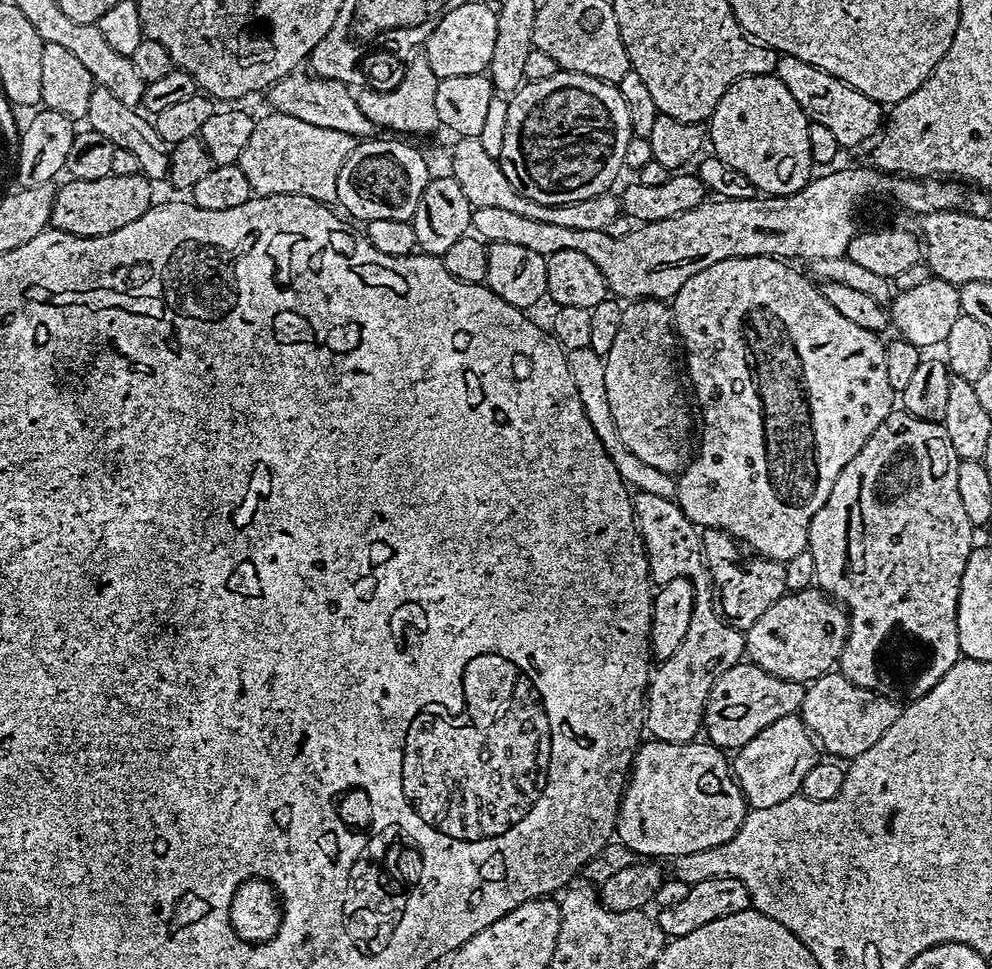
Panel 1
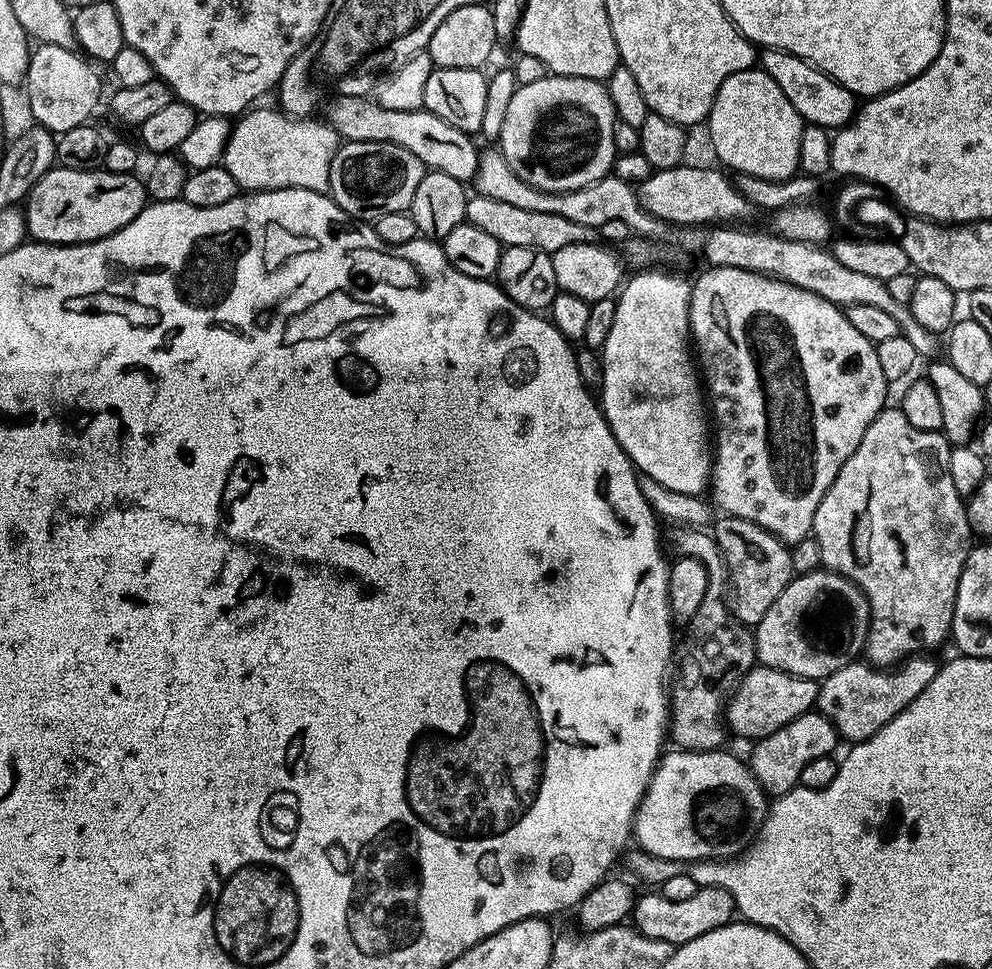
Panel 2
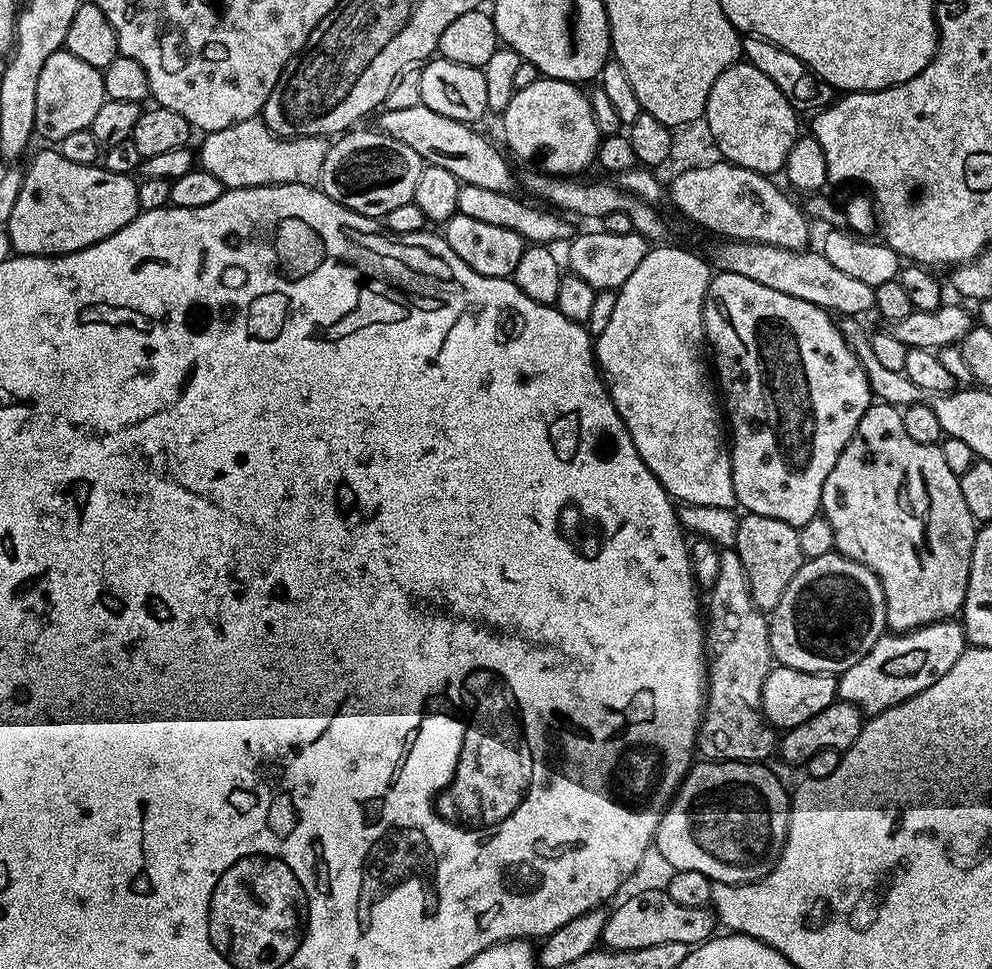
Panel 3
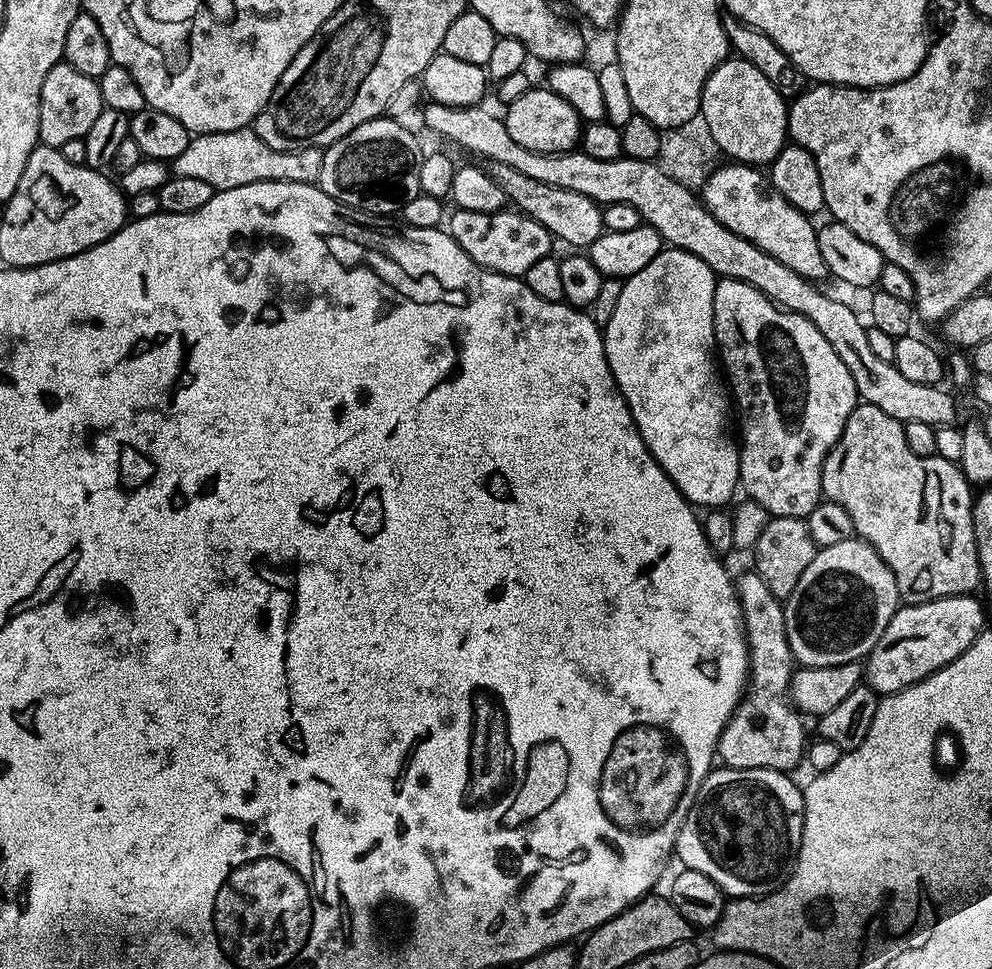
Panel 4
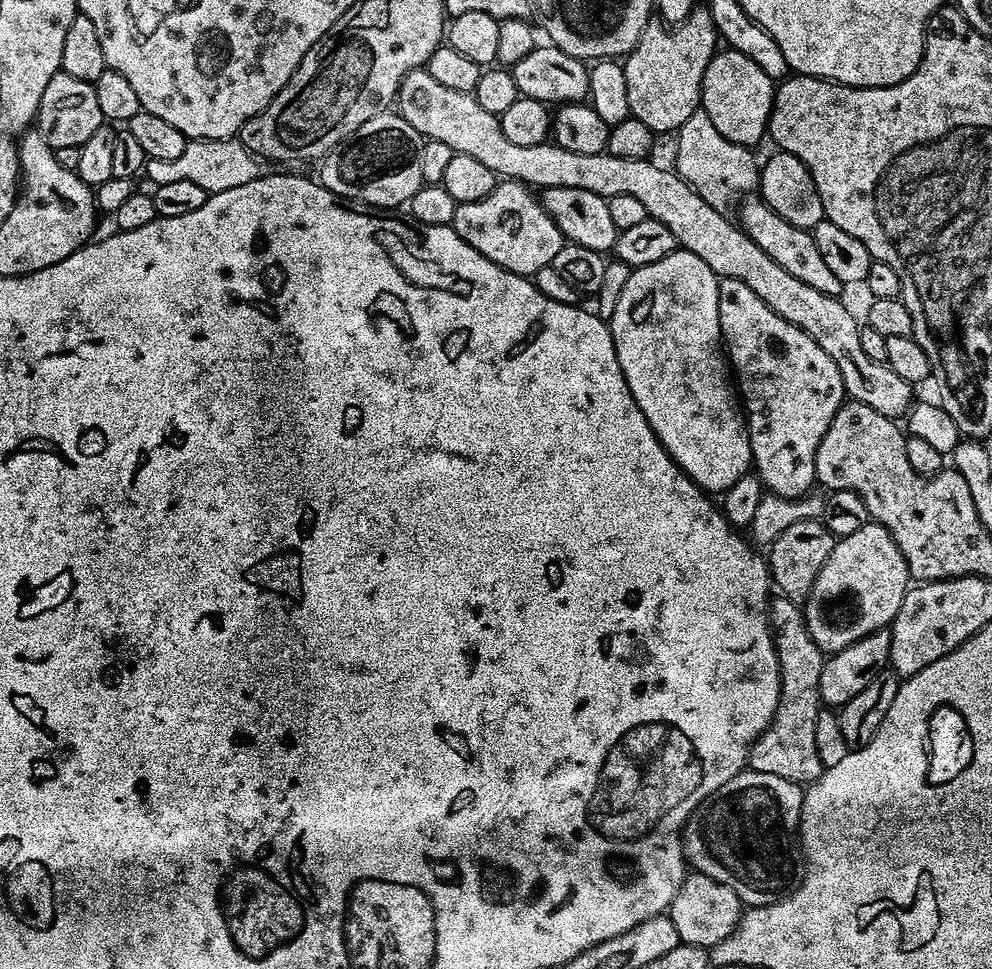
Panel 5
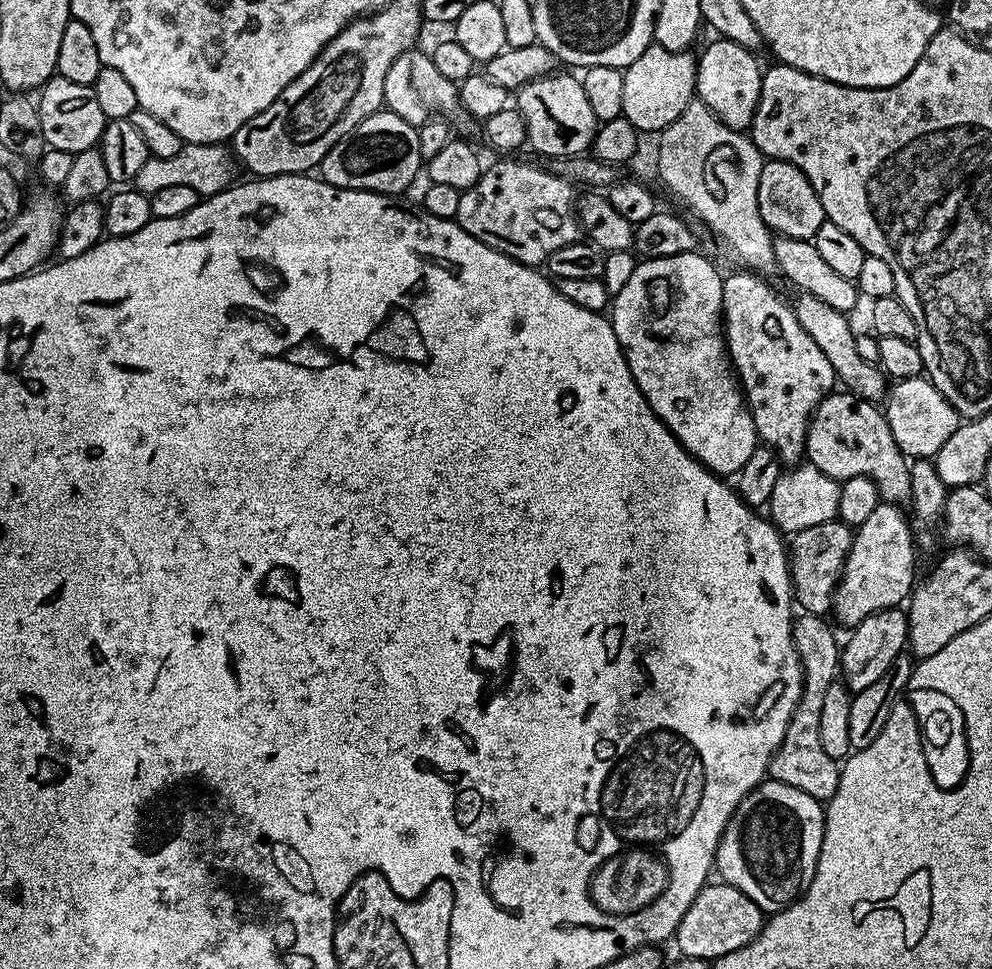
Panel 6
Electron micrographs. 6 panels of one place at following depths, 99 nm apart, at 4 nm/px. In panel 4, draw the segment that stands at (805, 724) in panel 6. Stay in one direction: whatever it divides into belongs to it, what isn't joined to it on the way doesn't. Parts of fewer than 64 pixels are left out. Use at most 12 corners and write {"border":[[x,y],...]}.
{"border":[[755,570],[735,581],[750,683],[715,755],[791,773],[806,756],[790,699],[784,606]]}

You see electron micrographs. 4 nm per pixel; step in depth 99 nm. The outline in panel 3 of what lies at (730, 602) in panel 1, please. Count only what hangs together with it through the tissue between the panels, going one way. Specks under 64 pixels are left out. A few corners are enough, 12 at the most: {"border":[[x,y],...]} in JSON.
{"border":[[741,515],[736,553],[770,614],[804,564],[800,529]]}

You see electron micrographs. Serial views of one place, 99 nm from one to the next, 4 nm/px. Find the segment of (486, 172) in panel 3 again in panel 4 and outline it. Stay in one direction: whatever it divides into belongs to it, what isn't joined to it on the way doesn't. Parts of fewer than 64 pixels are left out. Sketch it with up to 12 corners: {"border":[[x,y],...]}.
{"border":[[492,164],[509,201],[569,249],[605,232],[601,205]]}

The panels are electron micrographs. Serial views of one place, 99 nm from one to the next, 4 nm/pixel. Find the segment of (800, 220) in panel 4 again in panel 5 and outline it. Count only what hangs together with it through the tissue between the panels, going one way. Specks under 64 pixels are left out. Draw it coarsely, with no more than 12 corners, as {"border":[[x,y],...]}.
{"border":[[756,194],[739,227],[782,270],[841,295],[809,229],[790,226]]}

